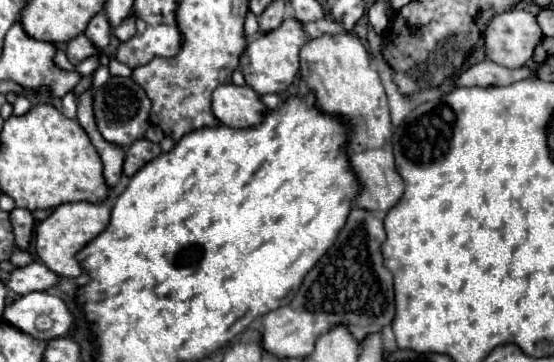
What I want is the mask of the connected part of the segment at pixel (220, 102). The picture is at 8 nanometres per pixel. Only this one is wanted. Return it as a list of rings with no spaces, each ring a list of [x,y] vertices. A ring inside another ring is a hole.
[[[222,84],[212,92],[212,114],[230,128],[258,126],[266,112],[260,96],[250,86]]]

